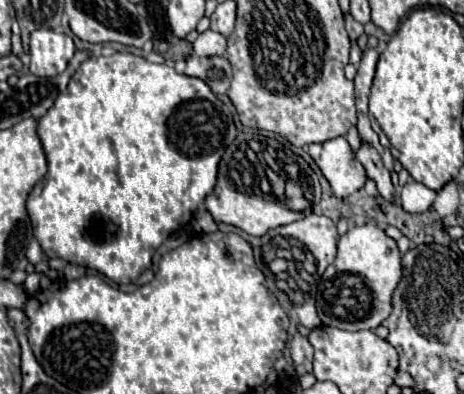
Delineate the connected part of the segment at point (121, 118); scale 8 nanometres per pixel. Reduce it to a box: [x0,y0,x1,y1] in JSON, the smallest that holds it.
[27,53,237,283]

